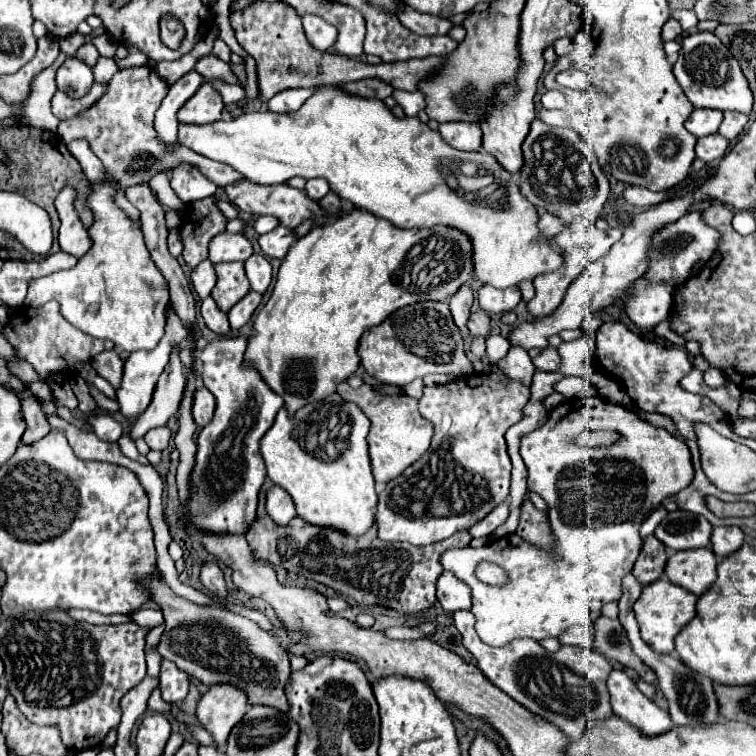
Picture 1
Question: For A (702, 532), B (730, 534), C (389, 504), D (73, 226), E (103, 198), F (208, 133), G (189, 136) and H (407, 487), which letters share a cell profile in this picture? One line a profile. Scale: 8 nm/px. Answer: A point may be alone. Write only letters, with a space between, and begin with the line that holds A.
A
B
C H
D
E
F G

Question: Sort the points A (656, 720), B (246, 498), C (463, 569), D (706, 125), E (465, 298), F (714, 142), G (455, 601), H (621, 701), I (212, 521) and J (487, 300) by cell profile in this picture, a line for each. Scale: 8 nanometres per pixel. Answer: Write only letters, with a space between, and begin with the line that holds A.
A H
B I
C
D
E
F
G
J

